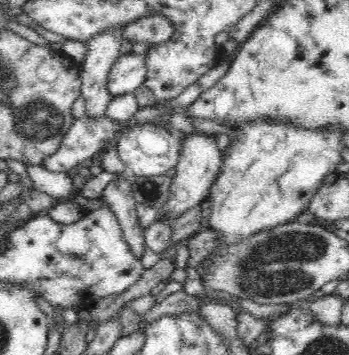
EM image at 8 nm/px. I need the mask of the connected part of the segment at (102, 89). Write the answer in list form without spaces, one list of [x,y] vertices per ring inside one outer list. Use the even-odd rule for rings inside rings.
[[[124,27],[103,31],[87,41],[87,53],[80,62],[81,96],[85,100],[86,115],[95,120],[106,115],[112,96],[107,88],[111,66],[120,57]]]

